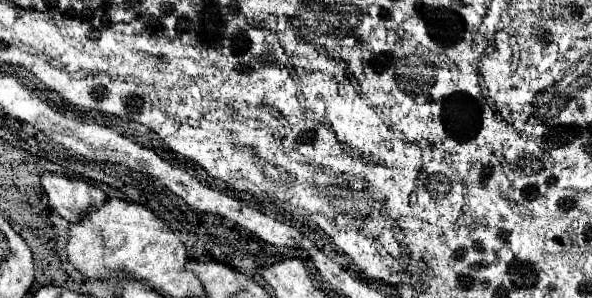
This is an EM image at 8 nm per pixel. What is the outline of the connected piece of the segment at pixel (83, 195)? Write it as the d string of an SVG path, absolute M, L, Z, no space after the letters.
M57 172L41 174L41 186L49 198L49 206L69 222L77 222L89 206L103 206L107 198L99 188L89 186L83 180L71 180Z

